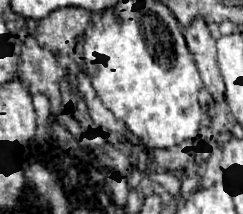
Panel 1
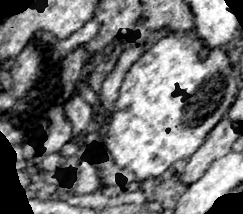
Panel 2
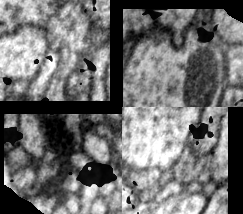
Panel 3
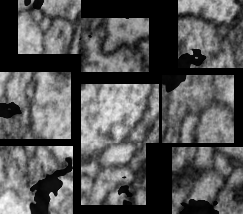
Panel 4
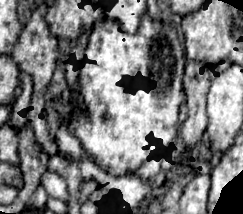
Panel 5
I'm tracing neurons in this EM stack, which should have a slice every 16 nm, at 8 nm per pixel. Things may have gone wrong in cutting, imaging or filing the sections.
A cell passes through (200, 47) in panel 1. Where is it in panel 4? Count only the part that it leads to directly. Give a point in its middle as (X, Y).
(56, 41)

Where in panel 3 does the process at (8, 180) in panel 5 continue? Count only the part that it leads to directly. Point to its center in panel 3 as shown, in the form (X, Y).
(18, 159)

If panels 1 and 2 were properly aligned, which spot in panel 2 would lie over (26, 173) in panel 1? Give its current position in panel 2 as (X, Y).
(24, 51)

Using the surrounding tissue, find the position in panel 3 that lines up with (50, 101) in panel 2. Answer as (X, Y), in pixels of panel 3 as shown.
(68, 152)

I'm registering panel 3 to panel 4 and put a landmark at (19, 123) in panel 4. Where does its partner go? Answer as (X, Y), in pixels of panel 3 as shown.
(185, 167)

